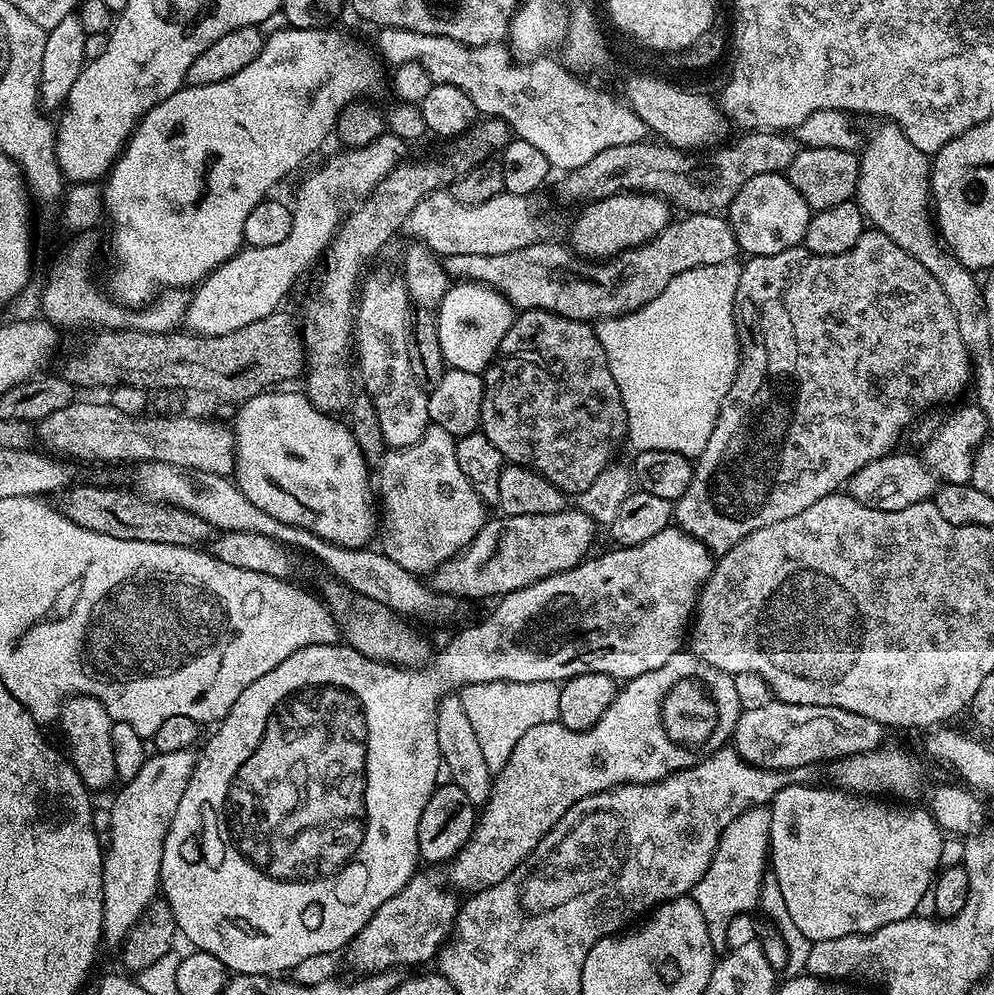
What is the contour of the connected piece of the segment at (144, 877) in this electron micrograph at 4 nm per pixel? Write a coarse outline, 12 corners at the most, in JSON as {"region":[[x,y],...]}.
{"region":[[158,752],[112,804],[103,943],[161,891],[162,850],[197,753]]}

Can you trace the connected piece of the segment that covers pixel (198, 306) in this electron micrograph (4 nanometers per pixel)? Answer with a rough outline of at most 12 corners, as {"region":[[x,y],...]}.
{"region":[[385,134],[296,192],[290,235],[241,247],[195,285],[187,331],[221,336],[277,312],[323,257],[344,196],[405,159]]}

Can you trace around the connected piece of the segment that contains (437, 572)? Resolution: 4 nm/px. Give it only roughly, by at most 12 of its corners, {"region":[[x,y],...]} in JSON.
{"region":[[576,506],[500,514],[430,573],[433,591],[499,598],[569,572],[598,524]]}

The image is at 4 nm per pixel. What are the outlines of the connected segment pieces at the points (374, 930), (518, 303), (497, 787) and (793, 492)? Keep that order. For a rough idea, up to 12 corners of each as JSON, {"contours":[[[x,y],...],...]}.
{"contours":[[[417,871],[346,949],[364,974],[435,961],[457,893]],[[673,219],[606,260],[553,242],[443,257],[513,309],[595,322],[678,274],[731,264],[730,222]],[[681,650],[590,730],[526,730],[447,865],[502,882],[574,802],[731,741],[732,676]],[[886,234],[753,256],[674,504],[713,554],[970,384]]]}

